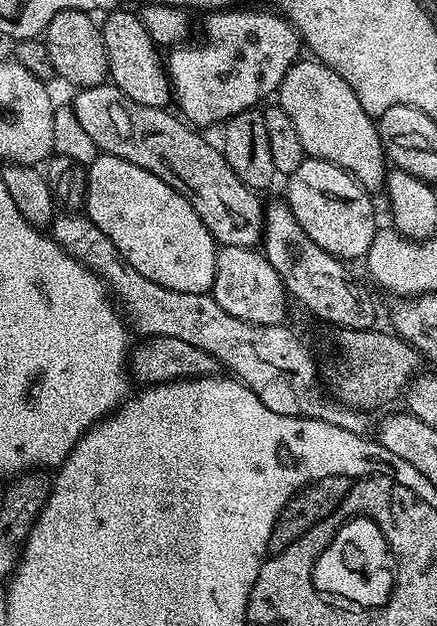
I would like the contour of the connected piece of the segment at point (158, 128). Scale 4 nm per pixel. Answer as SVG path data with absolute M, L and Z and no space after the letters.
M112 82L82 88L76 95L71 101L71 107L85 133L97 147L98 153L106 152L115 158L135 162L135 166L151 170L155 178L163 178L167 186L171 186L176 192L183 194L187 202L191 202L195 214L199 214L203 226L207 226L218 245L252 248L262 243L265 230L265 204L260 200L262 197L236 177L235 171L226 162L222 149L216 143L208 144L196 127L190 126L180 115L172 116L168 107L156 108L127 98L127 94L123 94L123 90L119 90Z

